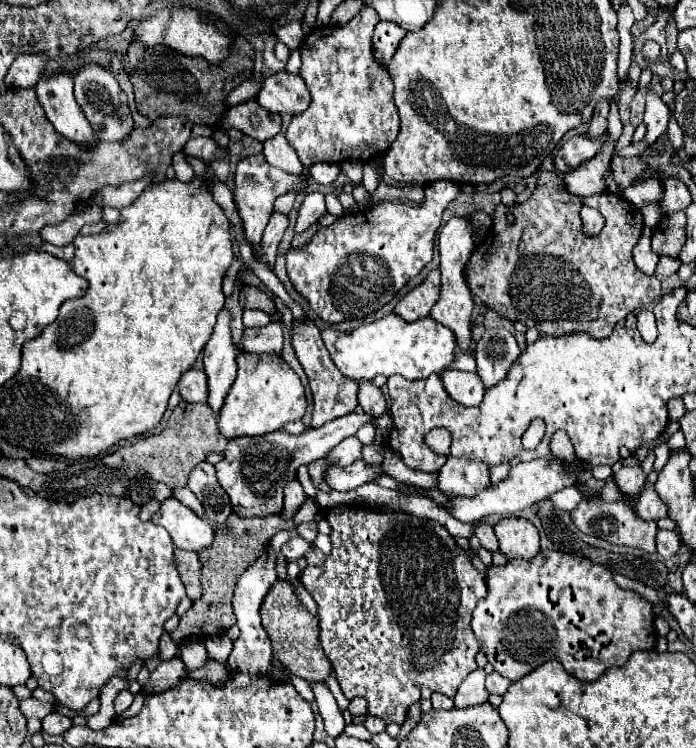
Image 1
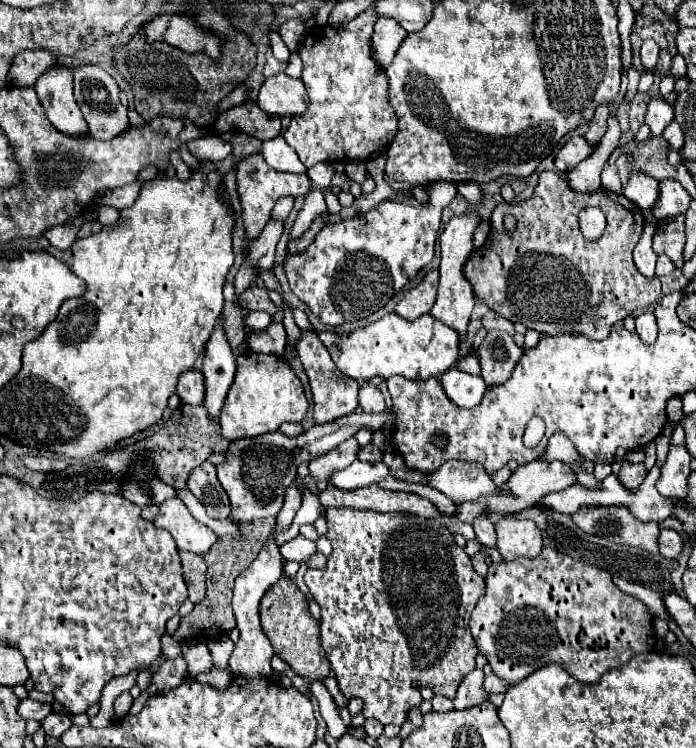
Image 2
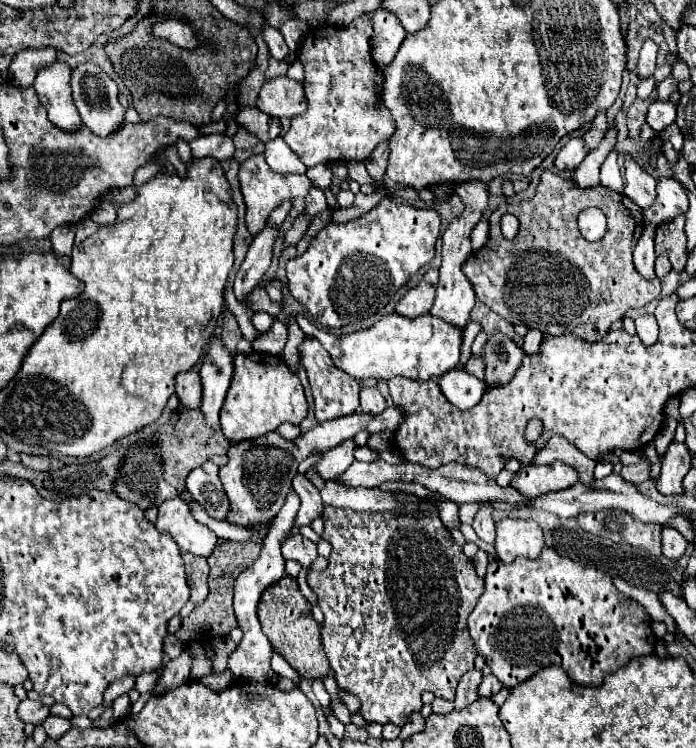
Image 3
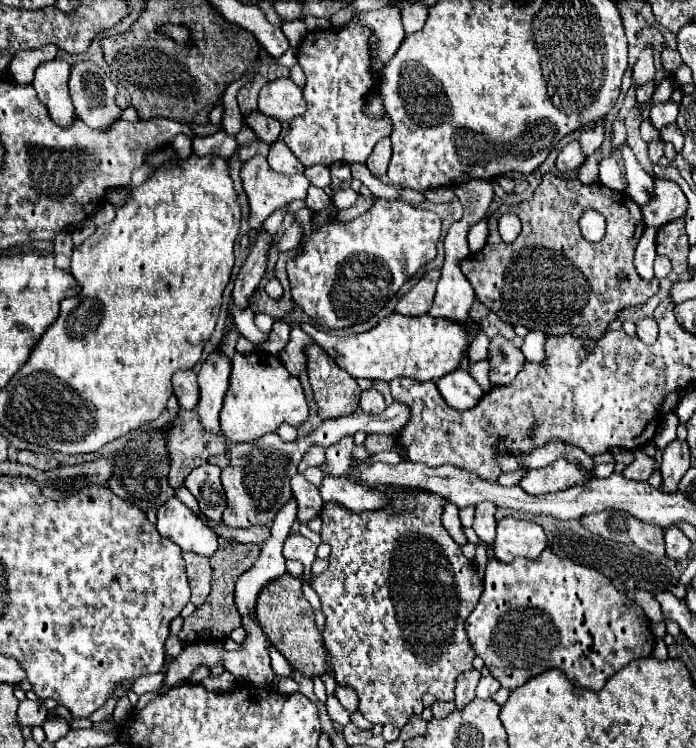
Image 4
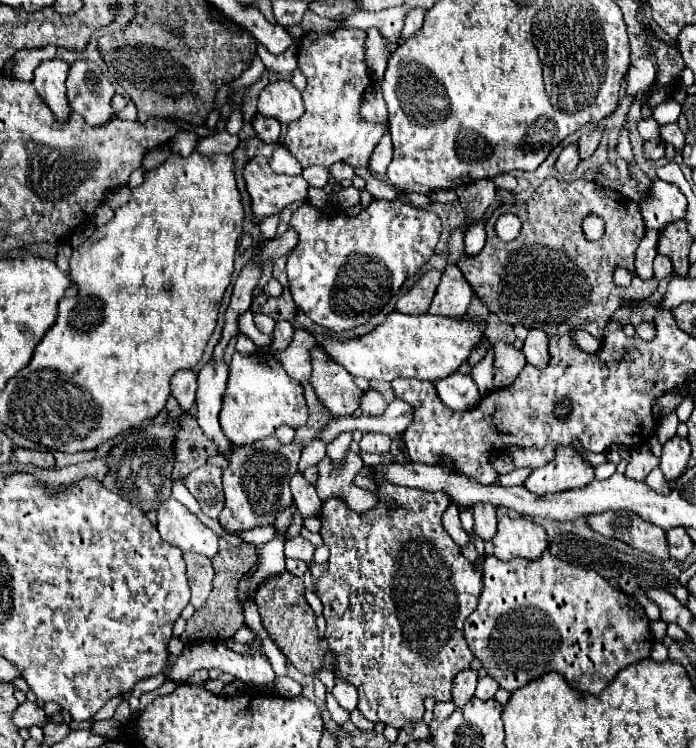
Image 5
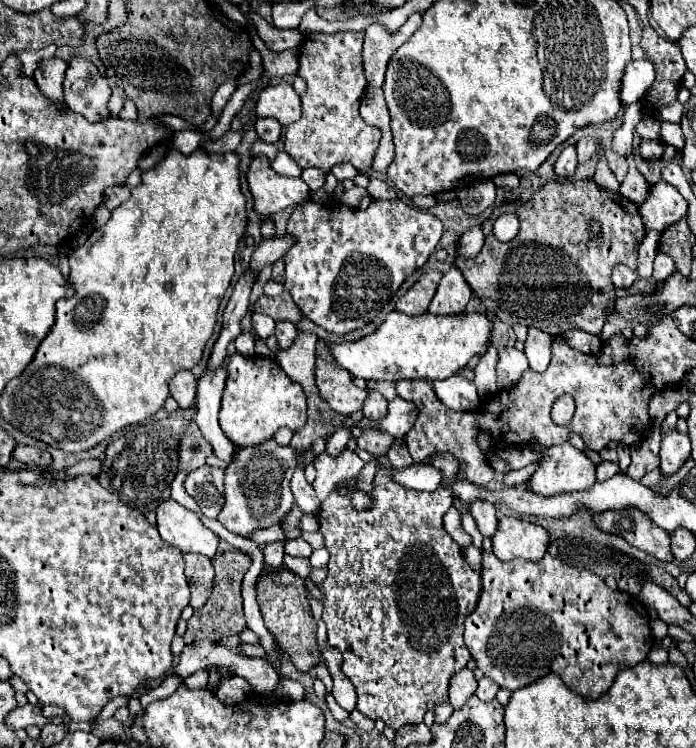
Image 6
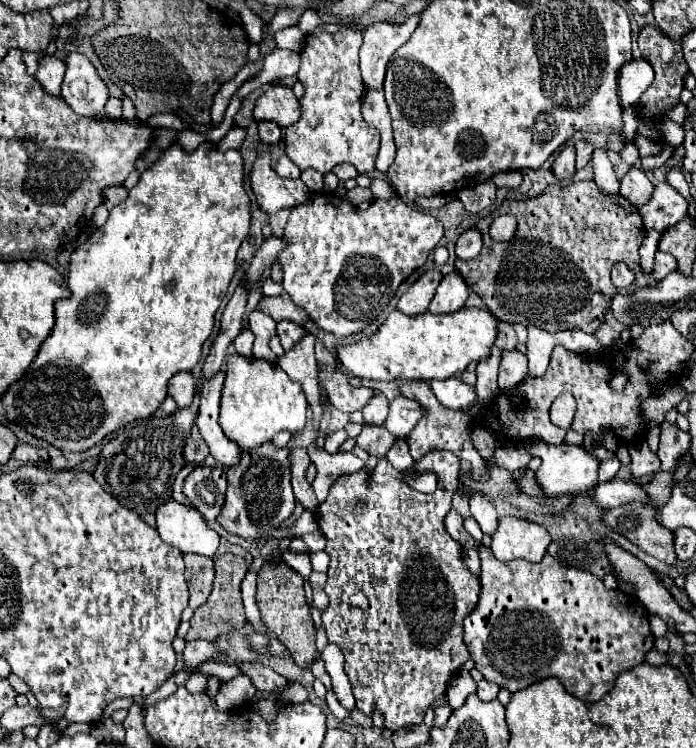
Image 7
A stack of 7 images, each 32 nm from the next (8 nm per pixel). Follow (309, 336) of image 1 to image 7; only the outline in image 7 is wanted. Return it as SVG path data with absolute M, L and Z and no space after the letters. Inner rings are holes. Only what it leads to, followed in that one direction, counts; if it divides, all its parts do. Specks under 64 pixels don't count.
M320 368L318 384L324 388L328 402L346 414L354 410L362 410L374 392L364 386L362 388L350 386L350 376L338 368Z

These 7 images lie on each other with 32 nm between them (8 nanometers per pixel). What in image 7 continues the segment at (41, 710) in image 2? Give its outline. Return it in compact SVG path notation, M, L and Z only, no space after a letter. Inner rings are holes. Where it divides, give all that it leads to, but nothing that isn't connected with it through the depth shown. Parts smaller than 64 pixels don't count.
M30 704L28 706L14 706L10 708L8 712L4 712L4 718L2 718L2 724L6 730L22 730L30 724L36 724L36 726L44 726L48 720L36 710L32 708Z

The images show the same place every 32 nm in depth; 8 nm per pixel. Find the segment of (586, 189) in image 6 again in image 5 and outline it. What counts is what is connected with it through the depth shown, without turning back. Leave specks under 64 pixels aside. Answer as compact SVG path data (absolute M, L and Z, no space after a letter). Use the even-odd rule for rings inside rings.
M554 176L546 178L532 194L530 200L522 204L502 204L494 210L494 214L486 220L486 246L476 256L464 256L460 258L460 270L464 278L470 282L474 294L480 298L480 302L494 312L502 322L506 324L522 324L526 328L538 328L544 330L548 336L568 334L574 330L582 330L592 334L594 338L604 338L604 328L610 322L612 314L622 308L626 302L640 302L650 298L656 288L658 280L642 280L634 274L634 254L638 248L638 242L644 236L644 220L640 216L640 208L634 200L626 198L622 192L616 192L606 186L598 186L596 182L584 182L584 180L558 180ZM512 212L522 220L522 232L520 236L506 244L498 240L498 234L494 230L496 220L500 214ZM586 214L598 214L606 222L604 238L598 242L588 242L582 232L582 220ZM616 268L626 268L632 272L632 282L628 286L618 286L612 278Z

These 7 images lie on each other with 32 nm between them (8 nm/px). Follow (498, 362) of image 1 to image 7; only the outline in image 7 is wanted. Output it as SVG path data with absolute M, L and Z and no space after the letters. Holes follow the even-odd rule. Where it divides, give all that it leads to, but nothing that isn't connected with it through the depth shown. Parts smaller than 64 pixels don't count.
M502 350L502 360L498 368L498 388L508 390L516 386L520 380L524 380L528 372L528 360L526 354L518 350Z

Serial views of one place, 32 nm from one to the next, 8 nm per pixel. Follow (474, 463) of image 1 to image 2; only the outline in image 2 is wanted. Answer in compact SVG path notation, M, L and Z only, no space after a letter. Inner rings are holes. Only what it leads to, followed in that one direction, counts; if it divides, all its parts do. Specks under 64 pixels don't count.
M448 460L436 472L430 472L430 486L456 500L476 500L484 492L492 492L496 484L482 464L464 460Z

